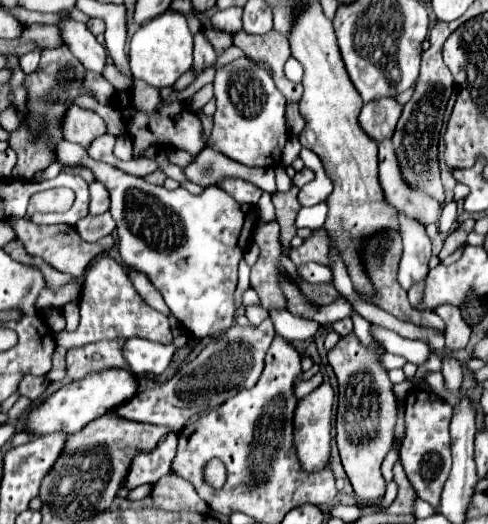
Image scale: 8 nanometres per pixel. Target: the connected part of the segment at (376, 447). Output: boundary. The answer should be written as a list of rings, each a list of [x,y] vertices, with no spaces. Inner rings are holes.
[[[355,332],[341,336],[341,340],[335,344],[333,350],[329,350],[327,360],[337,376],[339,382],[339,408],[337,408],[337,446],[341,454],[341,462],[345,464],[345,472],[349,482],[353,484],[353,490],[363,500],[379,500],[385,494],[385,480],[381,476],[381,462],[391,450],[393,436],[395,436],[395,420],[397,420],[397,400],[393,394],[393,384],[387,376],[387,370],[381,366],[381,356],[385,354],[385,348],[379,346],[379,350],[365,348]]]

